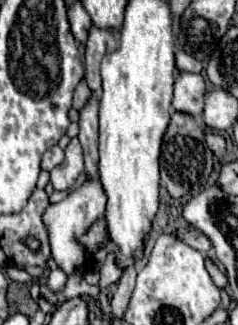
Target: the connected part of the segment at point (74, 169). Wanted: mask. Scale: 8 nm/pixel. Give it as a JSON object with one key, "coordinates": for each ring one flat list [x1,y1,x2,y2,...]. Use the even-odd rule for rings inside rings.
{"coordinates":[[71,138,69,146,65,148,65,160,49,172,51,184,55,190,69,190,73,188,81,172,83,172,83,150,79,140]]}

